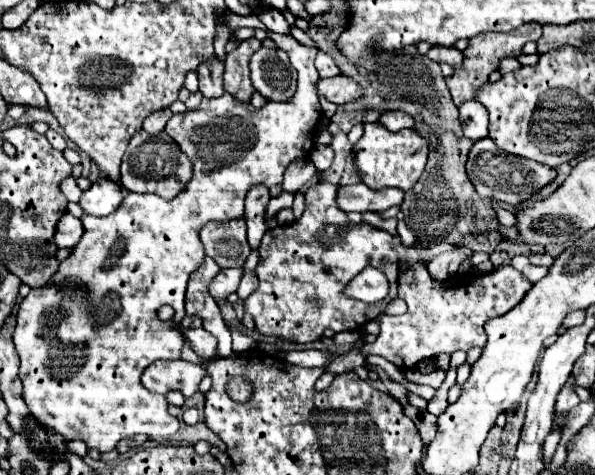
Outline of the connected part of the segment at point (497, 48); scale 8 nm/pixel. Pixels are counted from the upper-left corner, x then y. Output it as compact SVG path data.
M528 23L528 25L518 27L516 31L508 31L508 33L476 35L476 37L468 43L468 47L466 47L466 51L464 51L464 61L462 61L462 65L456 67L450 77L446 77L446 85L448 85L450 93L452 93L454 105L458 107L460 103L472 99L474 93L484 85L484 81L488 81L488 75L498 69L500 59L512 57L512 55L520 55L520 53L522 53L522 47L524 47L528 41L538 41L540 35L542 35L542 27L540 27L538 23Z

